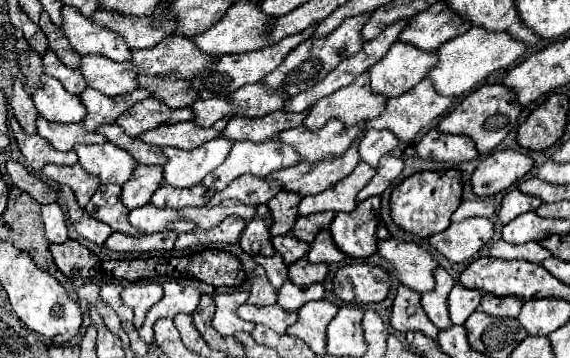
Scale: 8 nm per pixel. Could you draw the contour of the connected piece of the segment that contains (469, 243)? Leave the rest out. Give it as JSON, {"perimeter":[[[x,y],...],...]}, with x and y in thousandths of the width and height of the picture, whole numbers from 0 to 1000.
{"perimeter":[[[825,606],[807,623],[793,623],[782,645],[765,651],[751,679],[772,701],[786,729],[811,735],[832,718],[867,656],[867,623],[849,606]]]}

